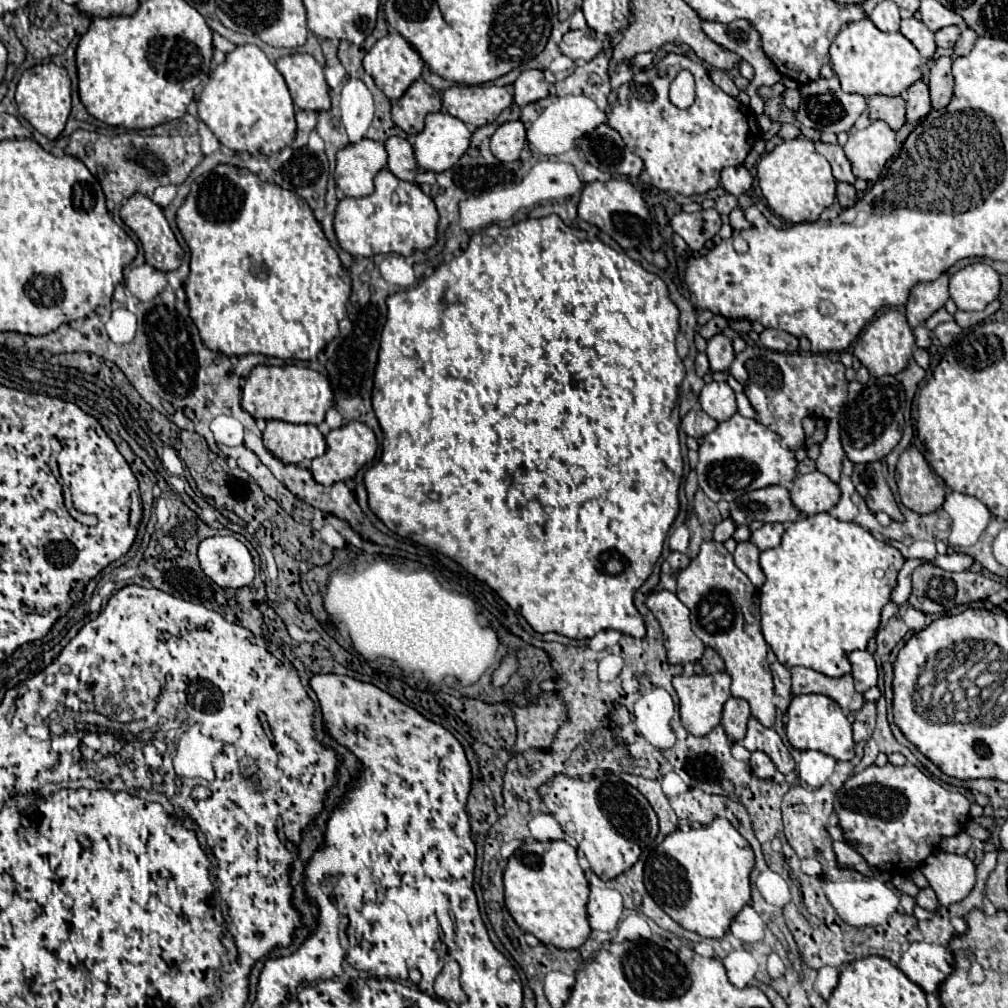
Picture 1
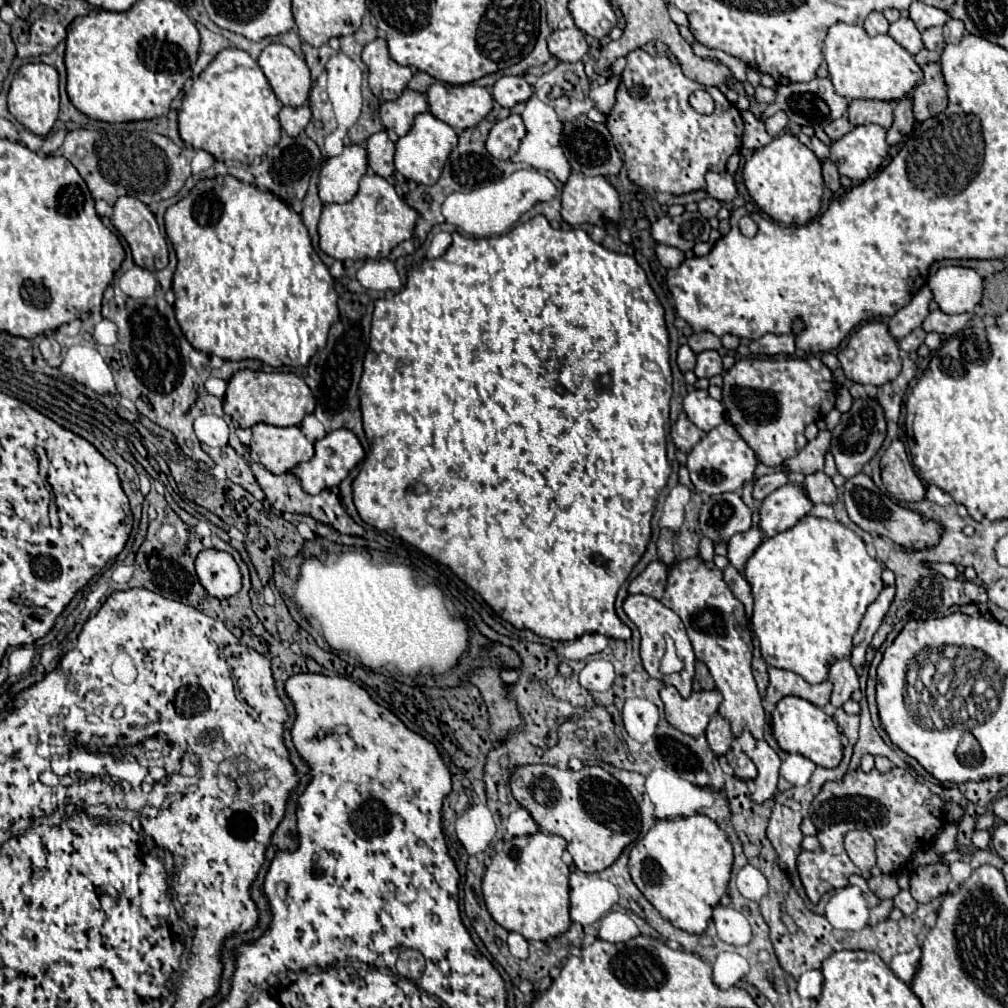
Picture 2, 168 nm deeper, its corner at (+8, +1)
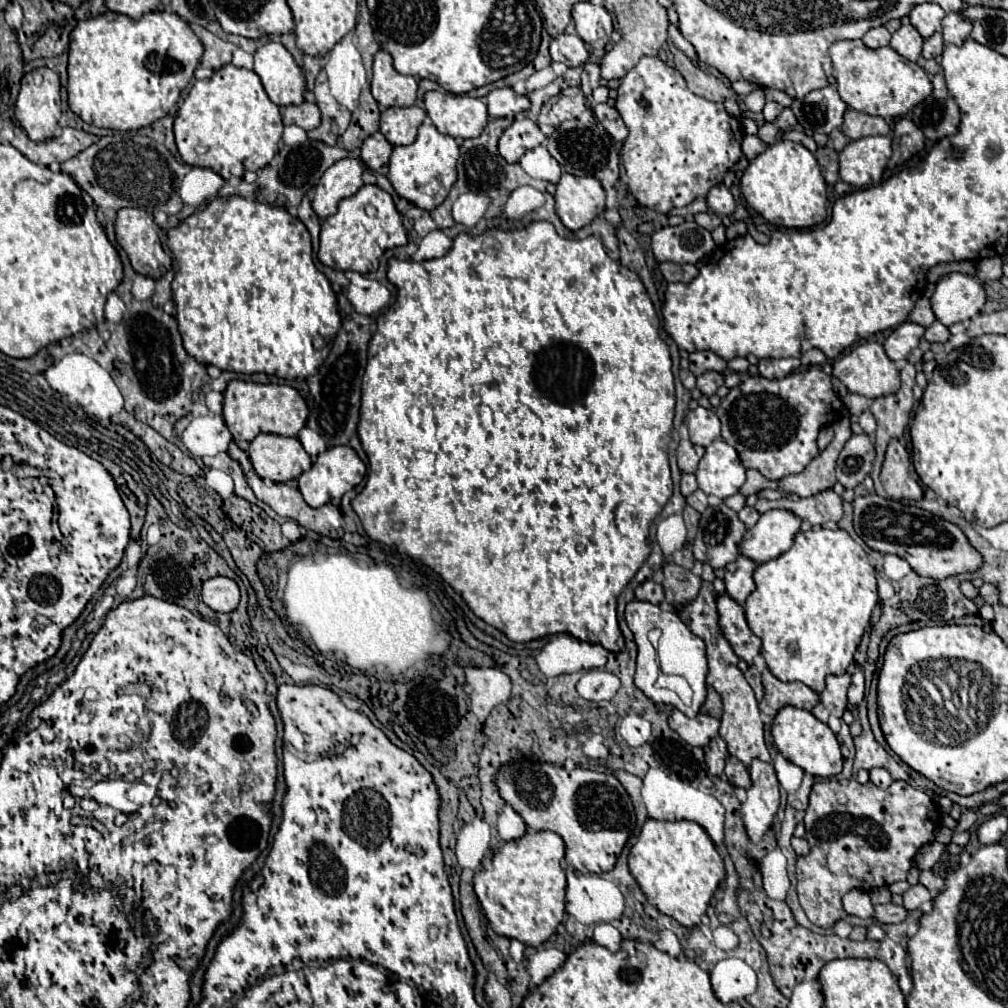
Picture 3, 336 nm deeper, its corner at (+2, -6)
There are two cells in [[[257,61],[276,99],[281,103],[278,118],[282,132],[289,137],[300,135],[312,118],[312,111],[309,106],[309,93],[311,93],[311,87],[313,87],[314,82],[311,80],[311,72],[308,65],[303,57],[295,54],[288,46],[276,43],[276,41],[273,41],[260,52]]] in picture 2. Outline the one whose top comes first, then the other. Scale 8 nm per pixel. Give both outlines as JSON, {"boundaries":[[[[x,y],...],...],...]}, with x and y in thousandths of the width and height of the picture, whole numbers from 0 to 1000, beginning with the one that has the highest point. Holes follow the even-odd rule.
{"boundaries":[[[[271,41],[258,52],[255,61],[279,104],[295,106],[307,103],[312,81],[301,57],[286,46]]],[[[307,103],[295,106],[279,104],[276,117],[280,131],[287,136],[293,136],[298,134],[304,128],[304,124],[308,122],[310,110]]]]}

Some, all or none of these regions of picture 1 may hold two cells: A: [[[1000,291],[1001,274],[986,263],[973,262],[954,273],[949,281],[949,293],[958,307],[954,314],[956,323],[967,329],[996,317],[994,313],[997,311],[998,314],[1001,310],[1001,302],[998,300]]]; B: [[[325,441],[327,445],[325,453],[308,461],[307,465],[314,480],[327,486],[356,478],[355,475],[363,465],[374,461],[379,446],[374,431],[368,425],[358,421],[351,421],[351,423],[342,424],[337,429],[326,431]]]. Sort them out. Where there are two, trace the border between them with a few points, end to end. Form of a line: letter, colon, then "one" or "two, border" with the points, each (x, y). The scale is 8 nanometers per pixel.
A: two, border (997, 298), (981, 310), (958, 310)
B: one

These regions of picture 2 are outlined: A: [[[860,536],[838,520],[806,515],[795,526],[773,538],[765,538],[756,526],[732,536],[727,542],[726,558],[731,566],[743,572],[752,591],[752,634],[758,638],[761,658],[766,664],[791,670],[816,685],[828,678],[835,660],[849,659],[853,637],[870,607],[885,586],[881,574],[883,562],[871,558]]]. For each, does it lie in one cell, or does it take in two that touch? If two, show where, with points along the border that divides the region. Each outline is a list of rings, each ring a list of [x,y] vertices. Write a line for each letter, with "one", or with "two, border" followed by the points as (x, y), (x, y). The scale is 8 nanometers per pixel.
A: two, border (765, 538), (749, 556), (744, 564), (743, 571)

